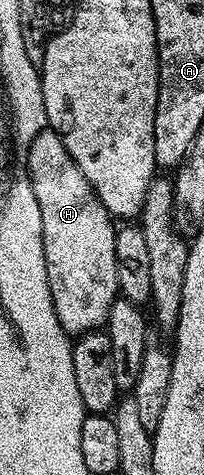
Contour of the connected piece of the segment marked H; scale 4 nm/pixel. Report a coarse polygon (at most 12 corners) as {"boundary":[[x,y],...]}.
{"boundary":[[50,127],[30,143],[69,335],[107,326],[117,226]]}

